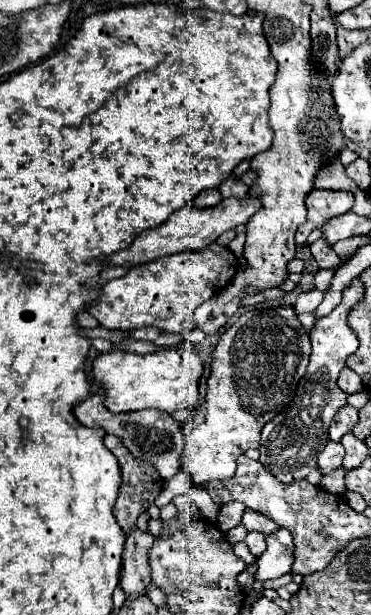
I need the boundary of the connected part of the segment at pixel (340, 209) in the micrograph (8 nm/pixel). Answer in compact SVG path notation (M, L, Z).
M334 190L308 192L308 196L306 196L308 220L298 228L298 244L304 246L308 234L314 228L322 228L330 218L350 212L352 204L354 204L352 192L334 192Z

